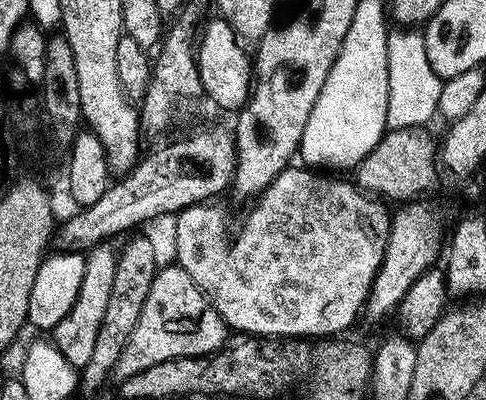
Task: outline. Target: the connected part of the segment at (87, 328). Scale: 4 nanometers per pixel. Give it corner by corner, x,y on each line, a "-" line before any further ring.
108,242
98,243
88,248
83,265
83,285
79,289
79,297
75,297
75,305
71,305
71,313
59,321
51,332
51,341
71,361
71,365
81,369
87,365
94,353
95,340
98,339
99,327
106,315
107,301
110,300
111,287
115,280
118,252
109,248

